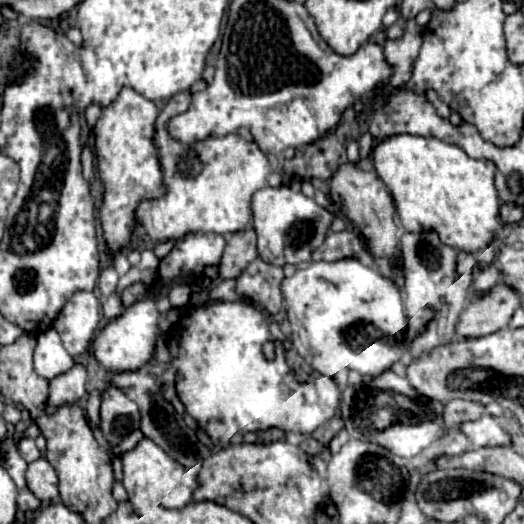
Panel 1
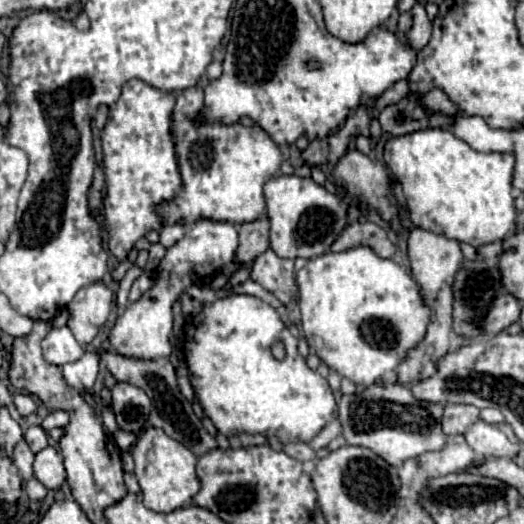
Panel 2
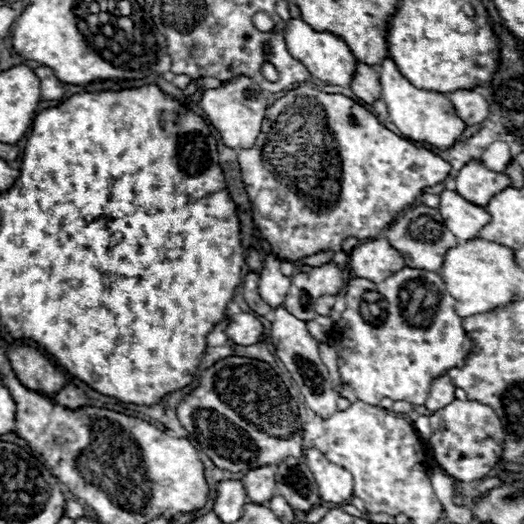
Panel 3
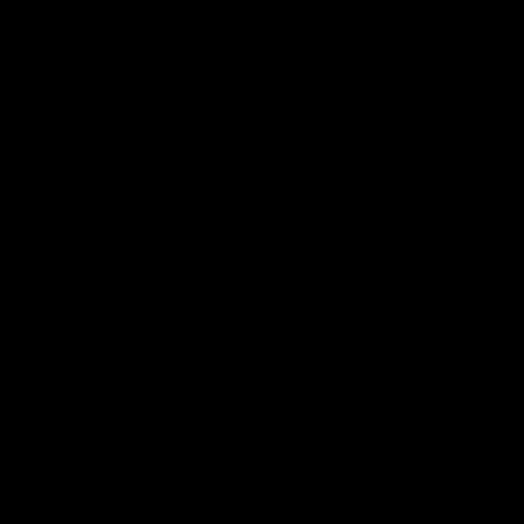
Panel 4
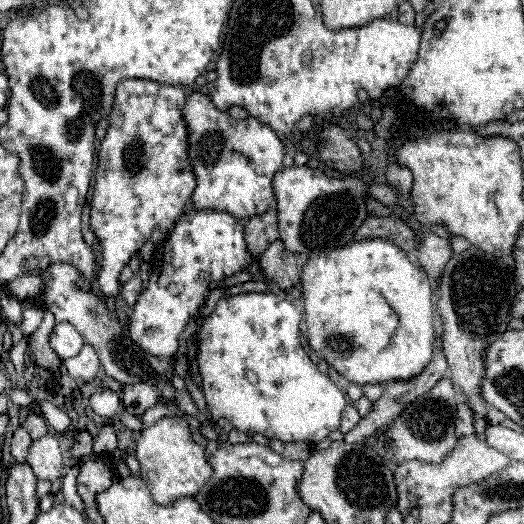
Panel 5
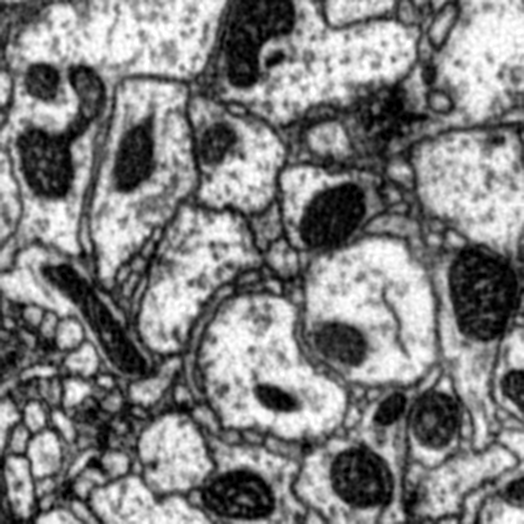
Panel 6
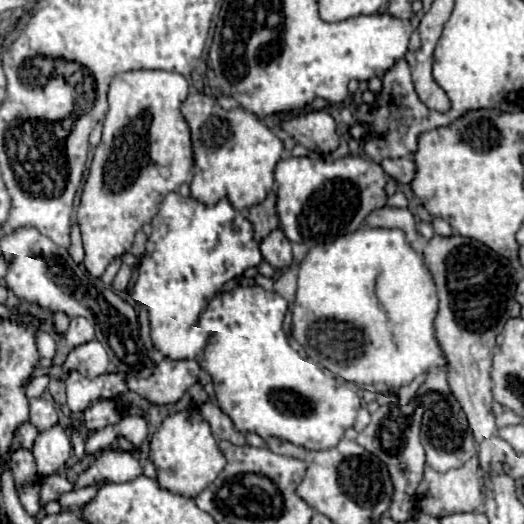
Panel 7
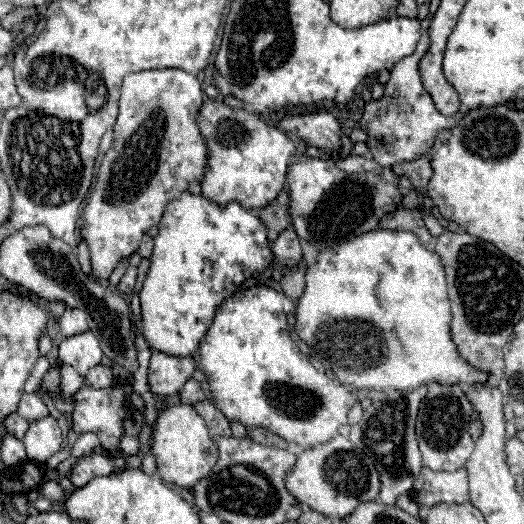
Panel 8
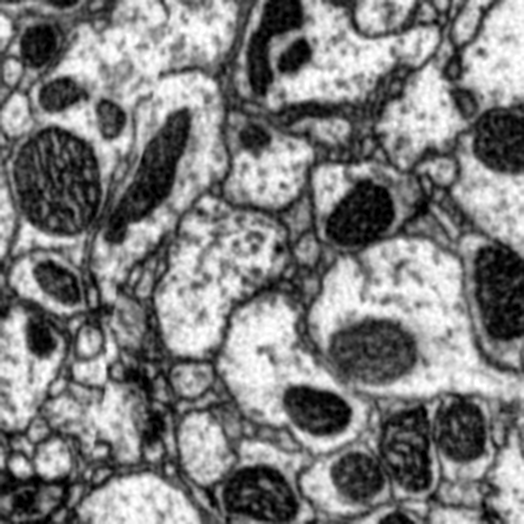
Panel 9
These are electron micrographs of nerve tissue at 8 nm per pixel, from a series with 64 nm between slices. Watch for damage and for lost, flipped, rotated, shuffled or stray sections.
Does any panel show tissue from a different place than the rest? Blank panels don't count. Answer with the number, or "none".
3

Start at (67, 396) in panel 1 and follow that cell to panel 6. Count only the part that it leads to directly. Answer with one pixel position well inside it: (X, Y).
(84, 362)

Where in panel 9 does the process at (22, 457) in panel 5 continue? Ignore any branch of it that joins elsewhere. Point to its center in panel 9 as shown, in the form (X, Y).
(20, 443)

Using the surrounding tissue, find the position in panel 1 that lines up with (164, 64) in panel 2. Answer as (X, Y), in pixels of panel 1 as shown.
(155, 71)

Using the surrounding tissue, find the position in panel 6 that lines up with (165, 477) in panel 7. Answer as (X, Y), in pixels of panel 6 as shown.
(157, 473)

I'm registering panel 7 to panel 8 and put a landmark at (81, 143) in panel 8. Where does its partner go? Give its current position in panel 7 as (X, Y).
(73, 139)

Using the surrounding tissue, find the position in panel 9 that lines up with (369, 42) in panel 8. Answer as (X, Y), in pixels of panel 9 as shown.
(387, 49)

